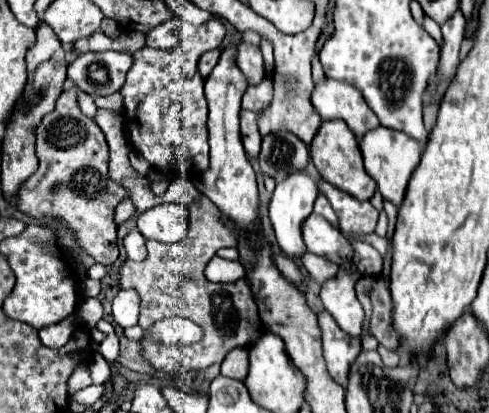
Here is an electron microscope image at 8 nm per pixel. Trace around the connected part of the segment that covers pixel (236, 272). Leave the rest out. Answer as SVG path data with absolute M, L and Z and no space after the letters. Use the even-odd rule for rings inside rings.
M215 255L205 267L205 277L215 283L231 283L245 277L245 267L241 261L227 261Z

